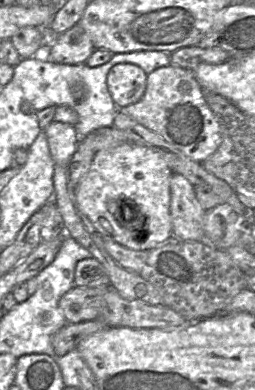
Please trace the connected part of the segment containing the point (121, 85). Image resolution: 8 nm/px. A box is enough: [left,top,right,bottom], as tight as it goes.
[107,63,147,108]

